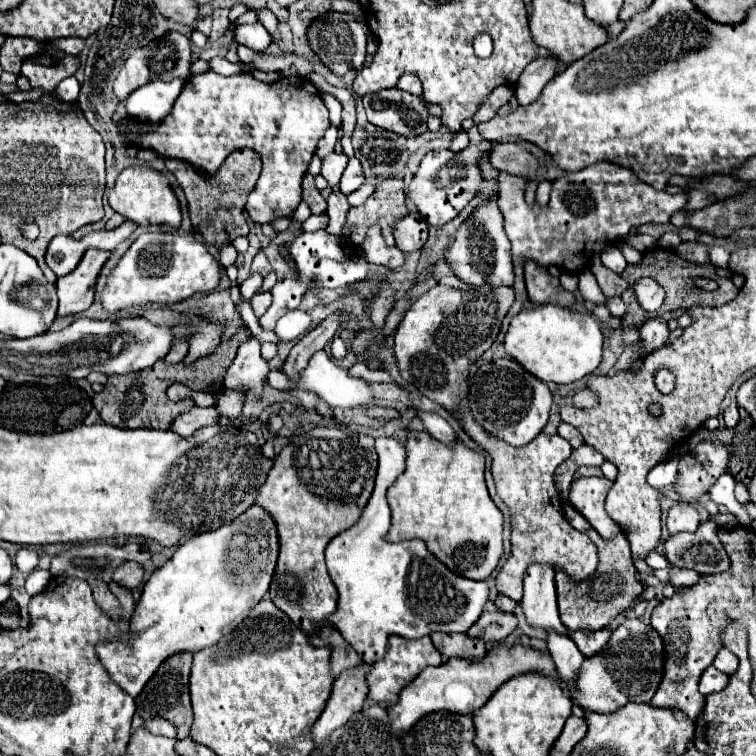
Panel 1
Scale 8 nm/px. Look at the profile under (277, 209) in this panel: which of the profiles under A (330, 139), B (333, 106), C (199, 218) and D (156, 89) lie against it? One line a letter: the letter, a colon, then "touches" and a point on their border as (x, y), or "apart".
A: touches (320, 138)
B: touches (326, 107)
C: touches (221, 166)
D: touches (174, 102)

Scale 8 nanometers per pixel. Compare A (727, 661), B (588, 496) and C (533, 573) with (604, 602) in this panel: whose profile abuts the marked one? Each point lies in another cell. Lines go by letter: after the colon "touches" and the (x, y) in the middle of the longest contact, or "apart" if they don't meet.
A: apart
B: touches (589, 523)
C: touches (557, 604)

